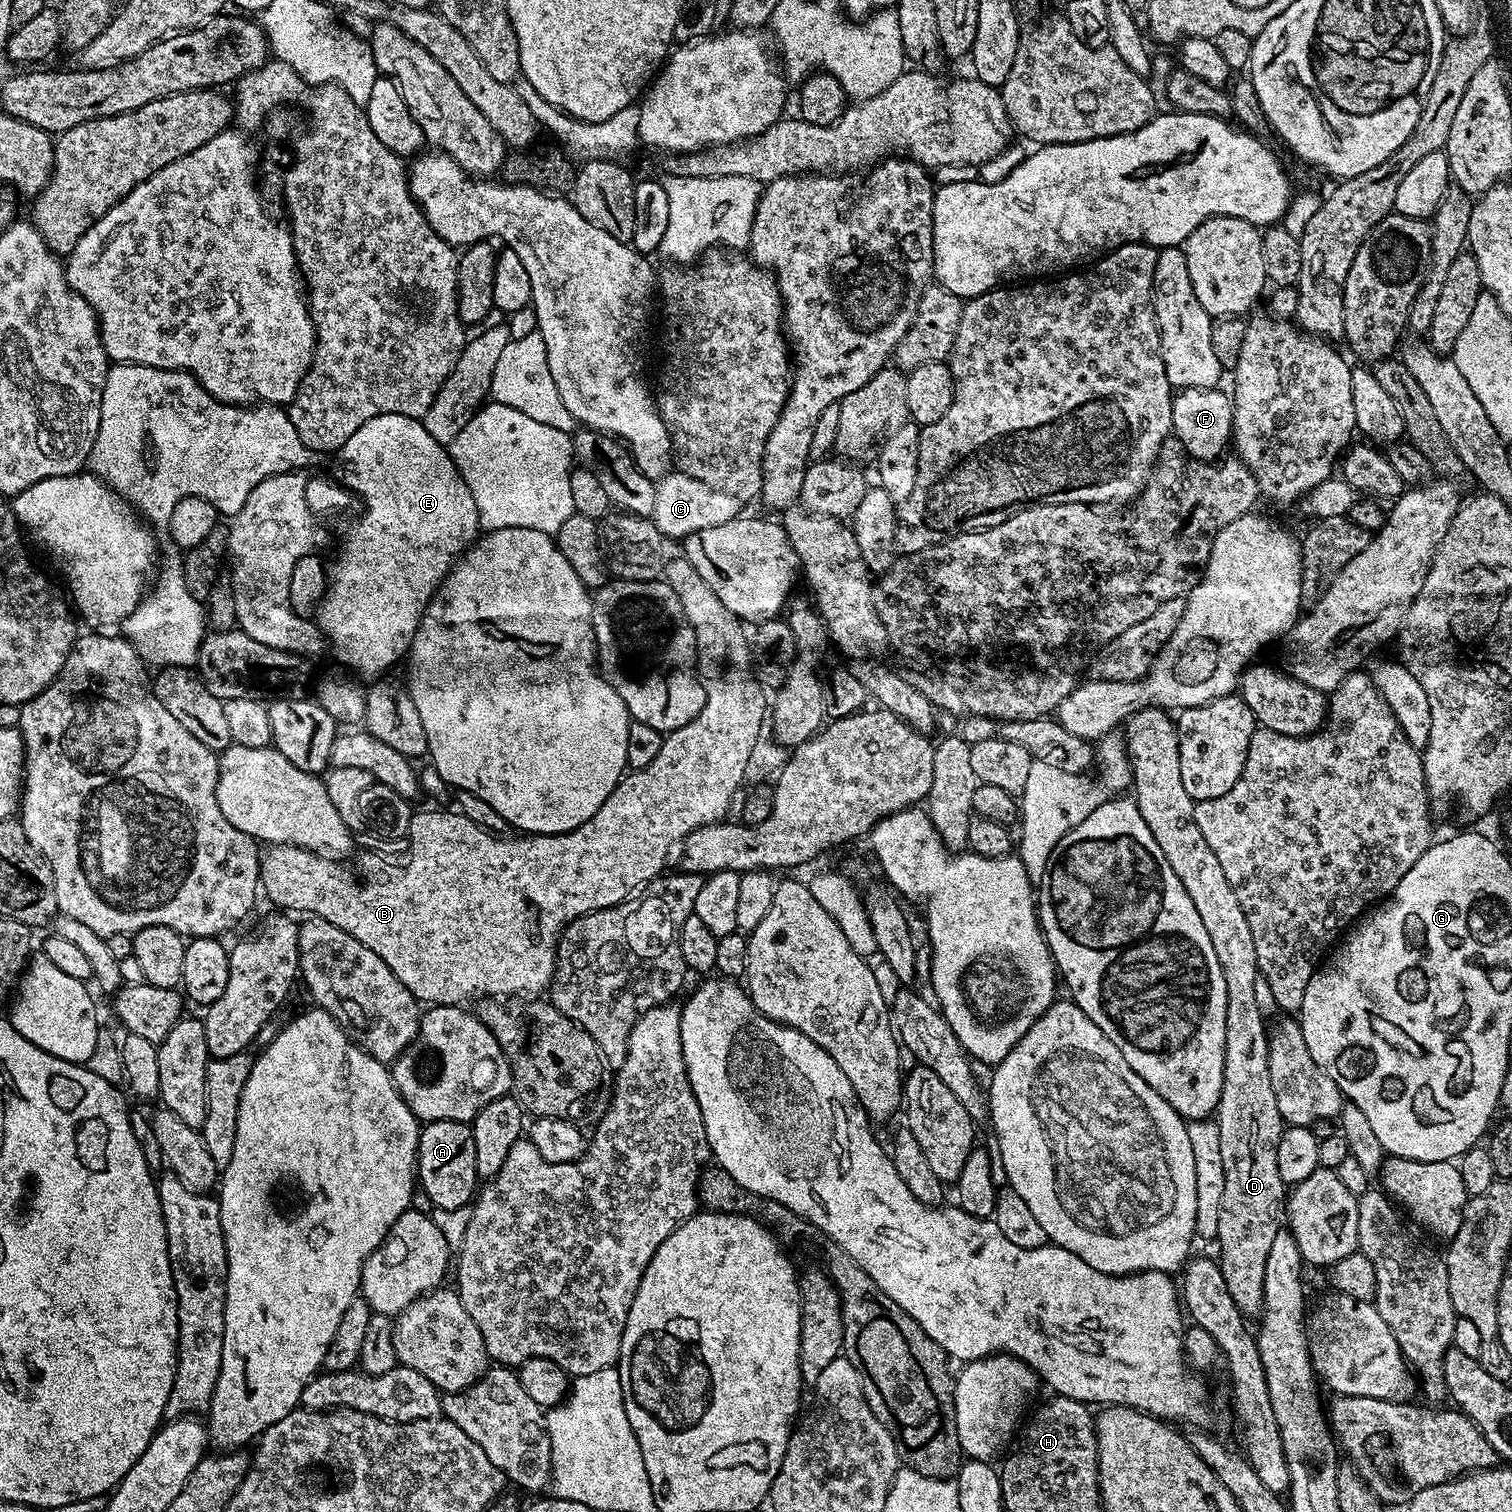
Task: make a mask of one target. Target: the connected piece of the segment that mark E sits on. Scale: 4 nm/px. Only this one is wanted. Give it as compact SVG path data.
M378 414L370 418L370 422L362 422L362 426L358 426L358 430L354 430L354 434L350 434L350 438L346 438L346 442L335 452L334 460L340 463L339 483L355 493L357 497L364 496L364 513L361 514L360 521L344 536L344 545L341 546L340 557L336 560L336 572L334 568L334 579L318 608L318 613L320 612L318 623L327 643L331 647L332 644L336 647L342 663L349 664L350 667L357 668L360 672L365 672L366 675L372 676L371 678L376 678L387 673L384 672L387 668L394 667L400 659L403 661L409 655L414 634L418 630L421 618L424 617L424 611L428 609L428 604L436 595L436 589L481 535L478 506L474 506L474 494L470 494L470 486L466 486L462 474L456 468L456 463L452 461L451 451L445 445L436 442L415 416Z

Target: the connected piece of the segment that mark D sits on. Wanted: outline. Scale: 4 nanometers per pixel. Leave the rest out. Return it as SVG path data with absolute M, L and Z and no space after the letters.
M1138 708L1123 725L1122 739L1128 750L1130 788L1131 791L1136 791L1134 799L1138 810L1146 826L1150 826L1150 834L1154 834L1154 842L1158 842L1162 854L1166 854L1170 870L1178 874L1178 882L1182 882L1186 894L1190 894L1190 902L1194 902L1194 910L1198 910L1198 918L1202 918L1202 926L1206 926L1206 934L1210 934L1218 966L1222 966L1222 979L1226 981L1226 1054L1222 1074L1222 1094L1214 1113L1218 1138L1222 1146L1222 1170L1226 1170L1226 1186L1222 1189L1222 1215L1218 1218L1216 1240L1218 1245L1220 1244L1218 1261L1230 1296L1234 1298L1234 1305L1245 1318L1251 1316L1256 1318L1261 1315L1264 1306L1263 1282L1266 1258L1269 1257L1274 1234L1282 1229L1282 1217L1286 1212L1286 1186L1282 1182L1282 1174L1278 1174L1278 1142L1286 1125L1282 1114L1278 1114L1274 1086L1270 1086L1268 1057L1270 1028L1267 1023L1264 1025L1266 1014L1258 1006L1258 998L1254 991L1254 978L1261 975L1258 954L1254 954L1254 937L1250 935L1250 922L1246 922L1246 914L1242 914L1242 906L1238 906L1238 898L1234 898L1234 890L1230 882L1226 882L1226 873L1222 871L1218 857L1215 856L1214 850L1210 850L1206 838L1202 838L1198 822L1194 822L1194 801L1190 798L1190 794L1186 794L1186 786L1182 786L1176 725L1173 717L1168 716L1171 715L1163 708Z

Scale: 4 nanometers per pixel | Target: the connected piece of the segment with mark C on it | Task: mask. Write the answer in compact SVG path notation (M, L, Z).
M673 470L656 481L654 510L650 518L658 526L658 530L662 530L664 536L680 542L698 530L710 530L710 526L722 526L722 522L735 520L741 512L741 501L734 499L730 494L722 494L722 490L706 486L706 482L690 478L690 474Z

